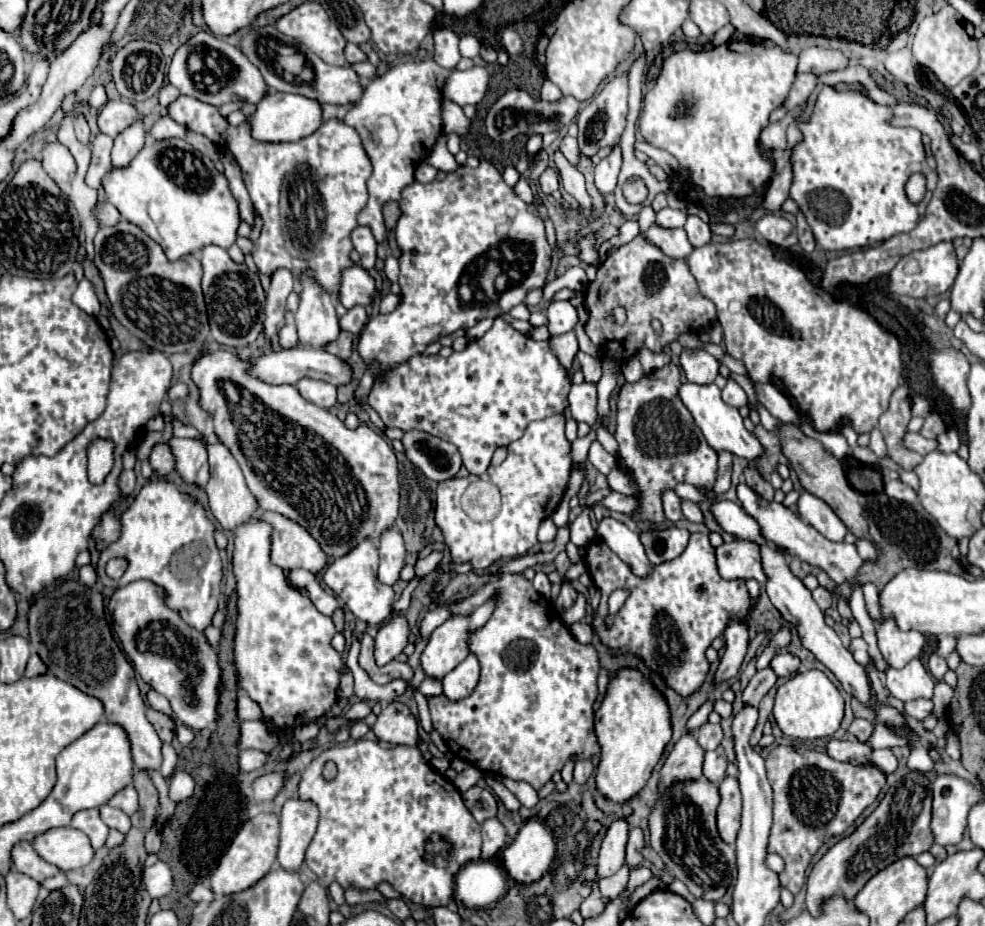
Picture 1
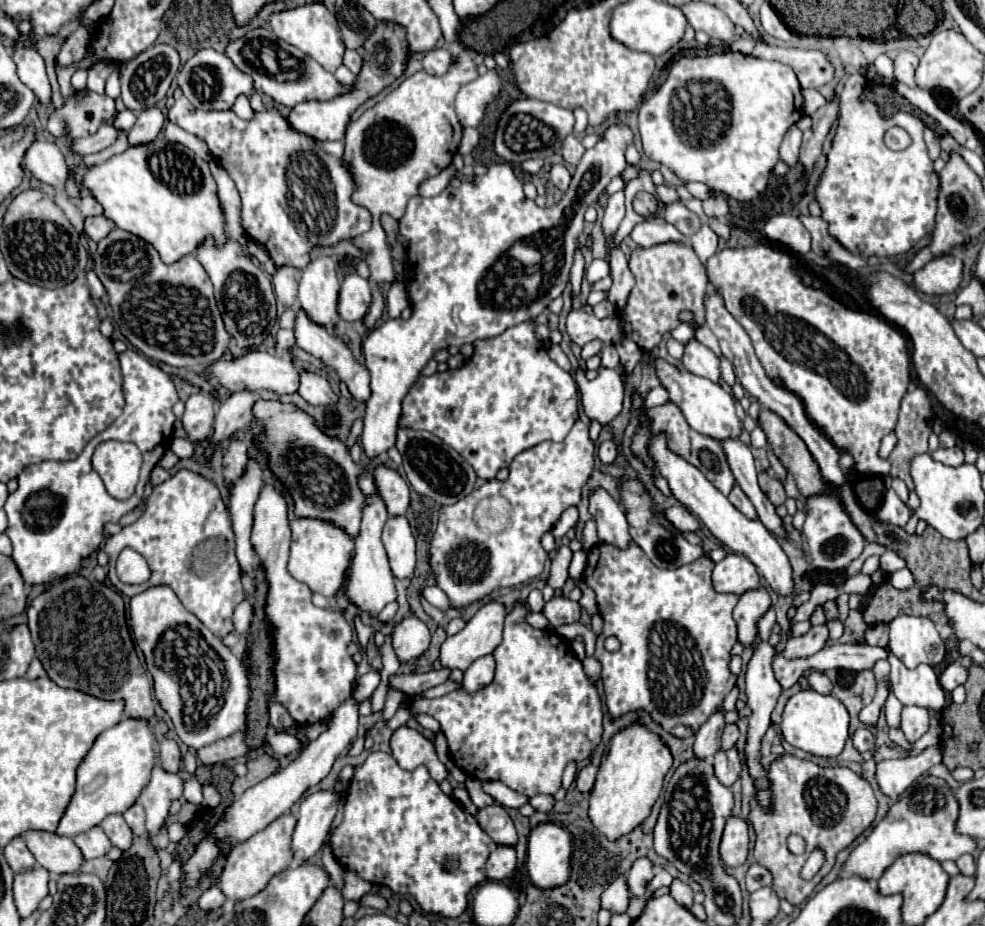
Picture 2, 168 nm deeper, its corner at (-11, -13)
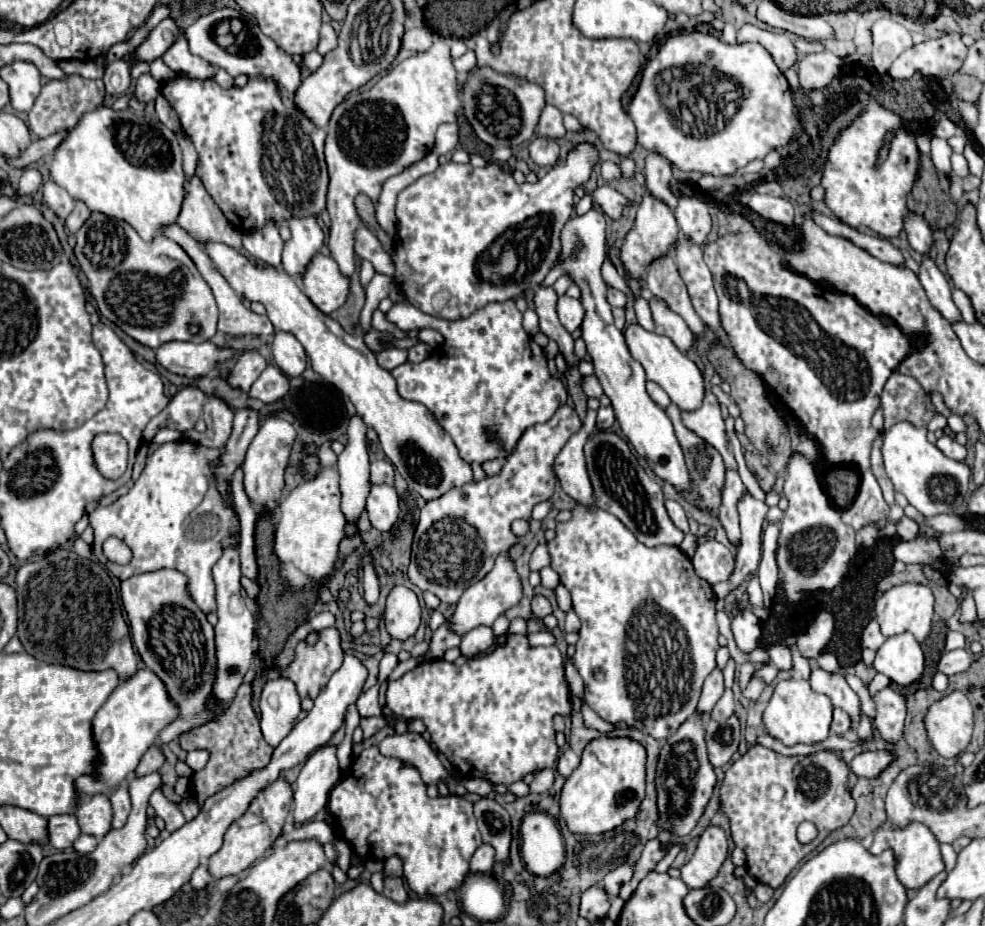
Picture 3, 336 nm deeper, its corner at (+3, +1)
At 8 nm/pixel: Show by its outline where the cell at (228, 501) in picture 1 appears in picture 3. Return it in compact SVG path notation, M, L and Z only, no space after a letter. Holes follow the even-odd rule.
M211 396L203 408L203 420L207 424L207 430L203 434L185 434L187 440L207 448L221 448L231 436L233 410L223 400Z

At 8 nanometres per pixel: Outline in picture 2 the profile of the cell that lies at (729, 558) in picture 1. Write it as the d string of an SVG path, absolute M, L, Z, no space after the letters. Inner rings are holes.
M727 554L713 568L713 586L717 592L731 592L739 596L743 590L761 586L761 576L743 554Z

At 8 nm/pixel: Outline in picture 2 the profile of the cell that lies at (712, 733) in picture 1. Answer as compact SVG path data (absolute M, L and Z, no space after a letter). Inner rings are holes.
M727 724L727 726L725 726L725 732L723 732L723 744L721 744L721 748L723 748L723 750L733 748L735 742L737 742L737 738L739 738L739 728L737 728L737 724Z

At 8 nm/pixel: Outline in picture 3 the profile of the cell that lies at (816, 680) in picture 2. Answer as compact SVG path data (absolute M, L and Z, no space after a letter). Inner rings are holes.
M813 668L811 670L811 688L819 694L825 694L831 698L833 706L839 706L843 708L853 722L859 722L859 698L857 694L849 688L847 680L839 674L831 674L831 672L825 672L821 668Z

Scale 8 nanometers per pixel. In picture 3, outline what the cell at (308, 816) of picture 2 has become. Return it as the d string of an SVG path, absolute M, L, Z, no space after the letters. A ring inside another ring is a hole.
M323 746L313 752L293 784L293 820L295 824L309 822L327 806L329 792L339 780L339 762L335 746Z

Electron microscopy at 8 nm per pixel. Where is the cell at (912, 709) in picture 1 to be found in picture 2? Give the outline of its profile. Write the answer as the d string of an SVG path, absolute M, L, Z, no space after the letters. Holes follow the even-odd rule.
M905 706L901 712L901 730L913 744L929 730L929 712L919 706Z

